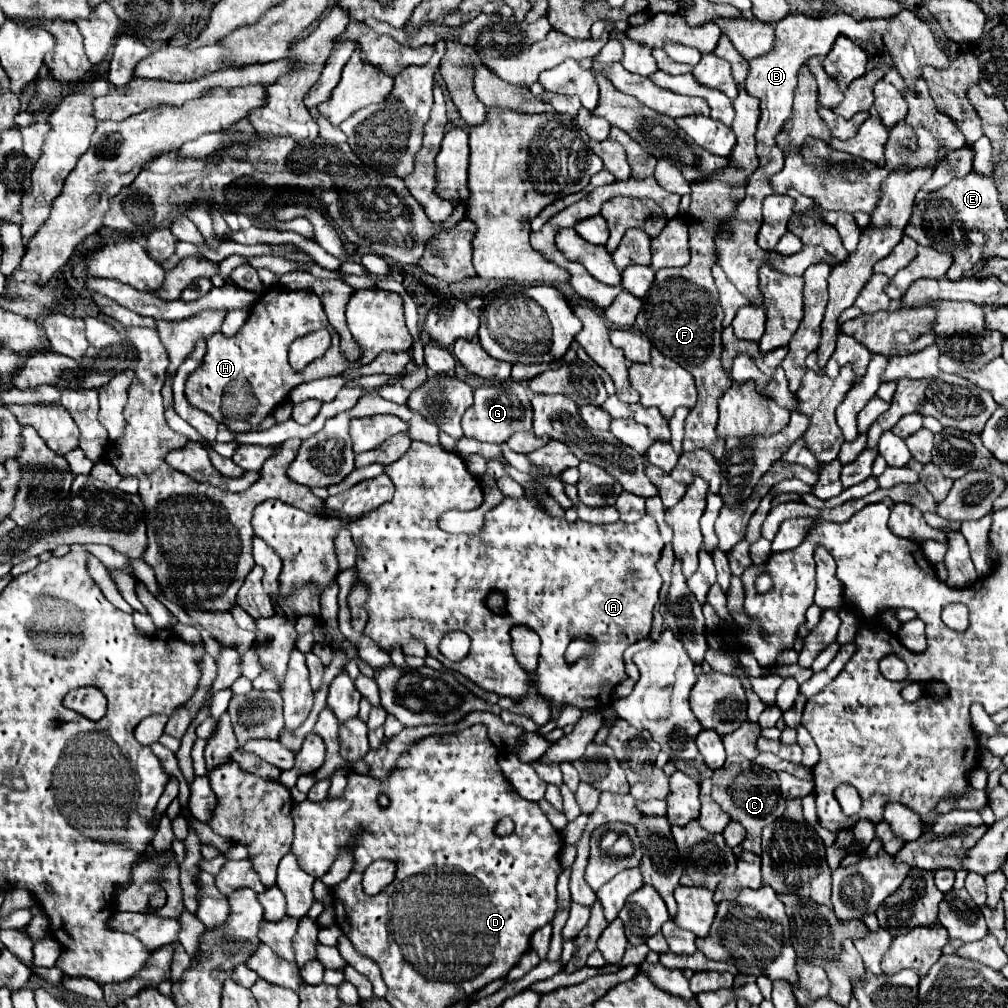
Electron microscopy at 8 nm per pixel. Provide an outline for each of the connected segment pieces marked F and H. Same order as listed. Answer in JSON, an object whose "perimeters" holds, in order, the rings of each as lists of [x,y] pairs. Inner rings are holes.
{"perimeters":[[[[739,86],[739,96],[733,100],[735,120],[731,124],[737,144],[729,156],[729,164],[723,170],[717,170],[713,176],[701,182],[691,184],[691,208],[689,208],[689,246],[691,262],[683,268],[661,268],[655,274],[655,280],[649,292],[643,296],[643,306],[637,316],[637,330],[649,338],[649,342],[667,358],[687,368],[697,384],[699,400],[697,406],[689,412],[685,422],[683,450],[709,448],[717,458],[723,456],[725,440],[715,434],[717,426],[717,400],[731,386],[731,376],[723,370],[721,358],[721,322],[723,312],[719,304],[719,292],[711,274],[713,264],[717,262],[715,238],[725,226],[725,220],[733,214],[733,188],[741,188],[747,182],[757,166],[755,154],[755,128],[759,120],[759,100],[749,96],[743,86]]],[[[275,286],[265,290],[265,294],[257,300],[247,322],[235,336],[229,338],[223,332],[217,332],[207,340],[207,354],[203,358],[203,364],[187,378],[185,398],[191,406],[207,412],[229,430],[255,430],[279,404],[287,400],[289,392],[295,386],[315,378],[337,376],[345,368],[349,368],[349,364],[353,366],[353,362],[349,362],[339,348],[339,334],[331,328],[319,296],[305,290],[291,292],[287,288]],[[321,328],[331,332],[331,346],[319,360],[307,364],[305,370],[295,372],[287,360],[289,344],[295,338]],[[257,408],[259,424],[253,424],[251,418],[255,416]]]]}

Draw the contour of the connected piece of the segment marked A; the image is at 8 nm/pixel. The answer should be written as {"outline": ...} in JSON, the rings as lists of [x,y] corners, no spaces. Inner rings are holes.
{"outline":[[[413,440],[409,450],[397,462],[385,468],[385,474],[395,482],[393,500],[349,524],[337,518],[303,512],[281,500],[265,500],[255,508],[251,522],[255,536],[265,540],[277,552],[277,556],[281,556],[283,562],[283,570],[279,576],[279,594],[289,596],[293,590],[299,590],[309,582],[313,582],[319,590],[325,590],[335,580],[338,572],[335,554],[337,530],[349,528],[359,548],[357,580],[363,580],[369,586],[369,598],[365,604],[369,620],[363,634],[377,642],[381,650],[391,652],[395,644],[403,646],[411,640],[425,642],[429,656],[437,658],[445,668],[457,670],[459,674],[467,676],[487,692],[495,692],[511,700],[523,700],[529,690],[535,690],[549,702],[551,720],[559,718],[559,710],[563,706],[575,706],[581,710],[611,706],[613,688],[627,678],[623,652],[629,644],[649,636],[653,622],[651,612],[657,604],[657,594],[663,584],[655,568],[655,562],[659,560],[663,550],[663,540],[659,536],[653,516],[645,514],[635,524],[615,522],[597,526],[581,520],[569,524],[565,518],[547,516],[541,504],[535,500],[505,498],[499,506],[485,514],[485,526],[479,536],[447,534],[437,524],[443,512],[473,510],[483,504],[479,478],[465,468],[465,462],[459,454],[447,452],[439,444]],[[491,592],[501,592],[507,598],[505,612],[493,612],[487,608],[487,596]],[[517,624],[533,628],[541,638],[541,656],[535,672],[523,670],[511,652],[509,630]],[[453,630],[461,630],[471,638],[469,654],[463,660],[455,662],[455,668],[453,662],[447,660],[437,648],[443,636]],[[577,636],[595,638],[597,648],[591,656],[569,664],[563,654],[567,644]]]}

